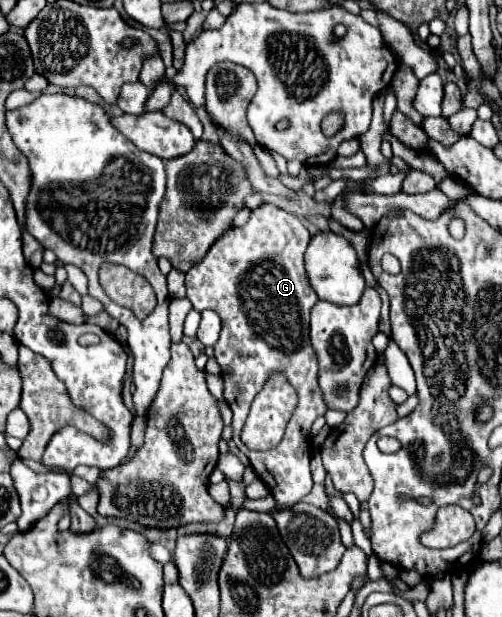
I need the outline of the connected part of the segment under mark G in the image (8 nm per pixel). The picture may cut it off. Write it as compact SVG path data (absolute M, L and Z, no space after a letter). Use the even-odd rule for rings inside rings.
M265 202L251 210L245 226L225 230L207 254L189 268L185 278L187 298L193 308L197 312L213 310L221 318L223 330L213 348L215 360L221 366L223 396L233 410L233 442L271 490L277 508L289 508L311 492L309 430L315 418L323 416L327 410L317 384L317 358L309 342L309 310L319 300L303 266L309 238L307 228L295 214ZM267 340L271 342L271 350L261 350ZM273 370L285 374L287 382L297 390L299 402L285 428L283 440L271 450L253 452L241 444L239 434L255 394L259 394Z

